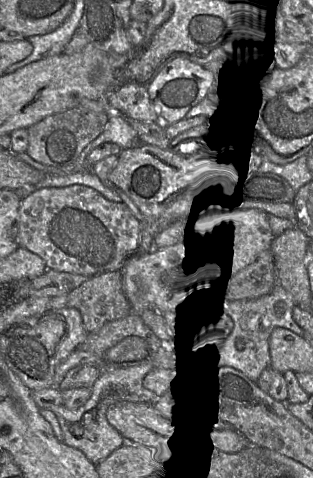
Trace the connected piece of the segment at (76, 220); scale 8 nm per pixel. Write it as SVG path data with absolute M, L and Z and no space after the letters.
M85 185L41 188L22 199L19 208L18 244L39 255L47 269L55 269L91 277L120 268L140 245L141 221L123 202L108 200L99 191Z

